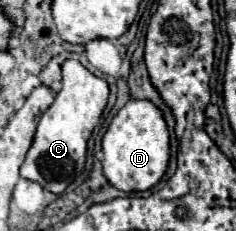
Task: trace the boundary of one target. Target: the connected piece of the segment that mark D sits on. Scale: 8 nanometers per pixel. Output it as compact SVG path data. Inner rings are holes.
M130 100L126 106L112 118L104 138L104 176L108 182L124 192L144 192L156 186L170 160L170 134L162 110L150 100Z

